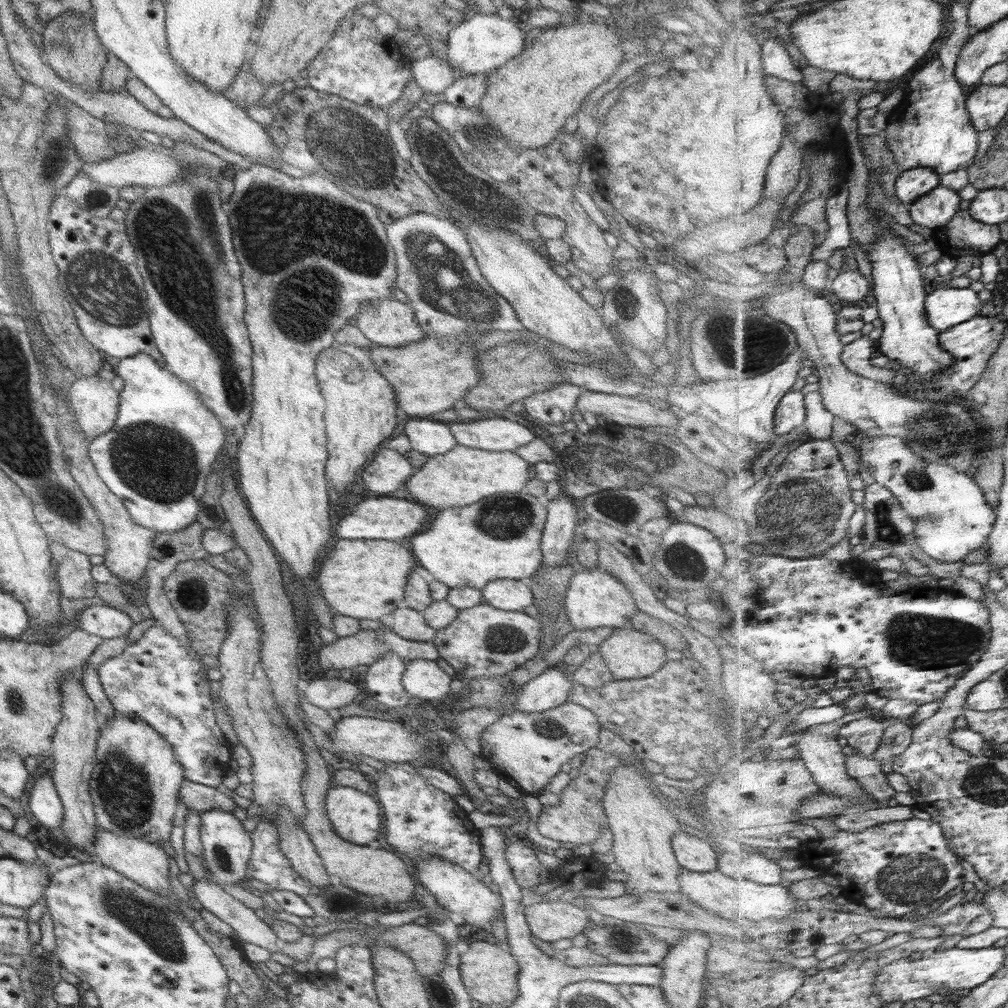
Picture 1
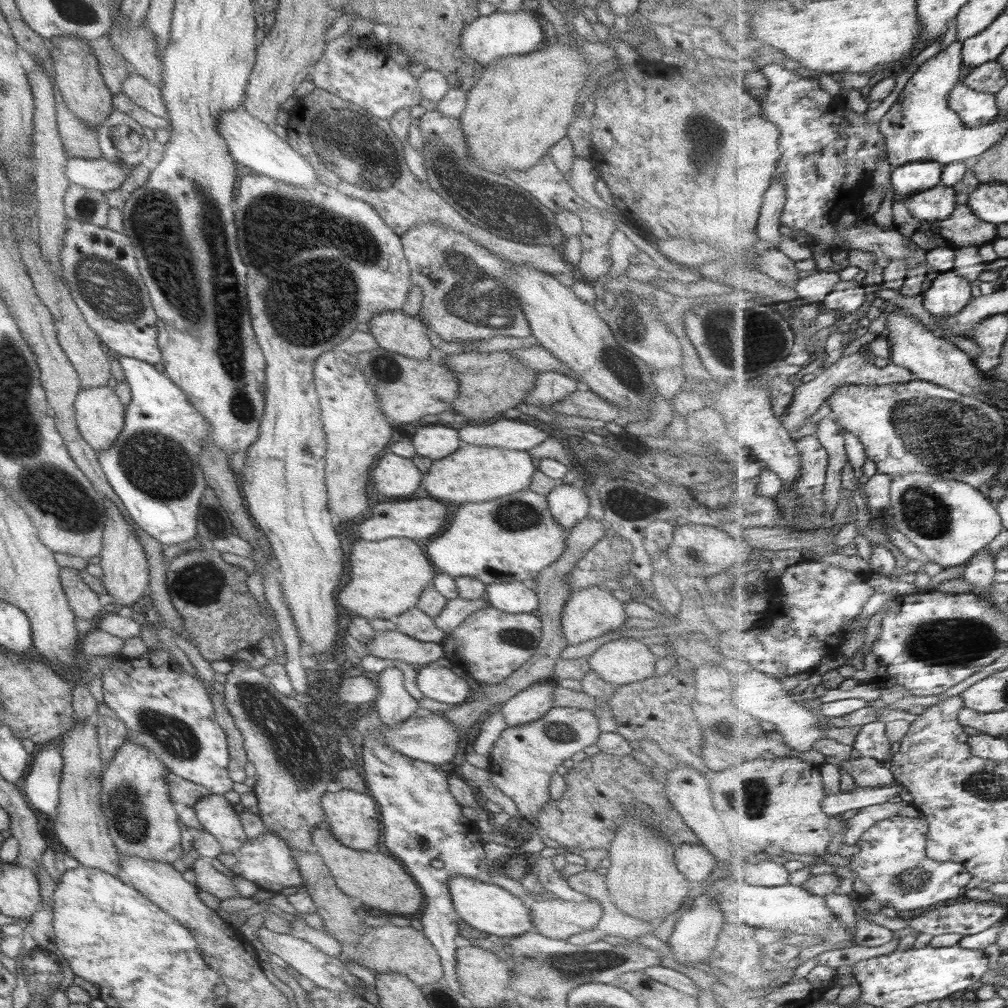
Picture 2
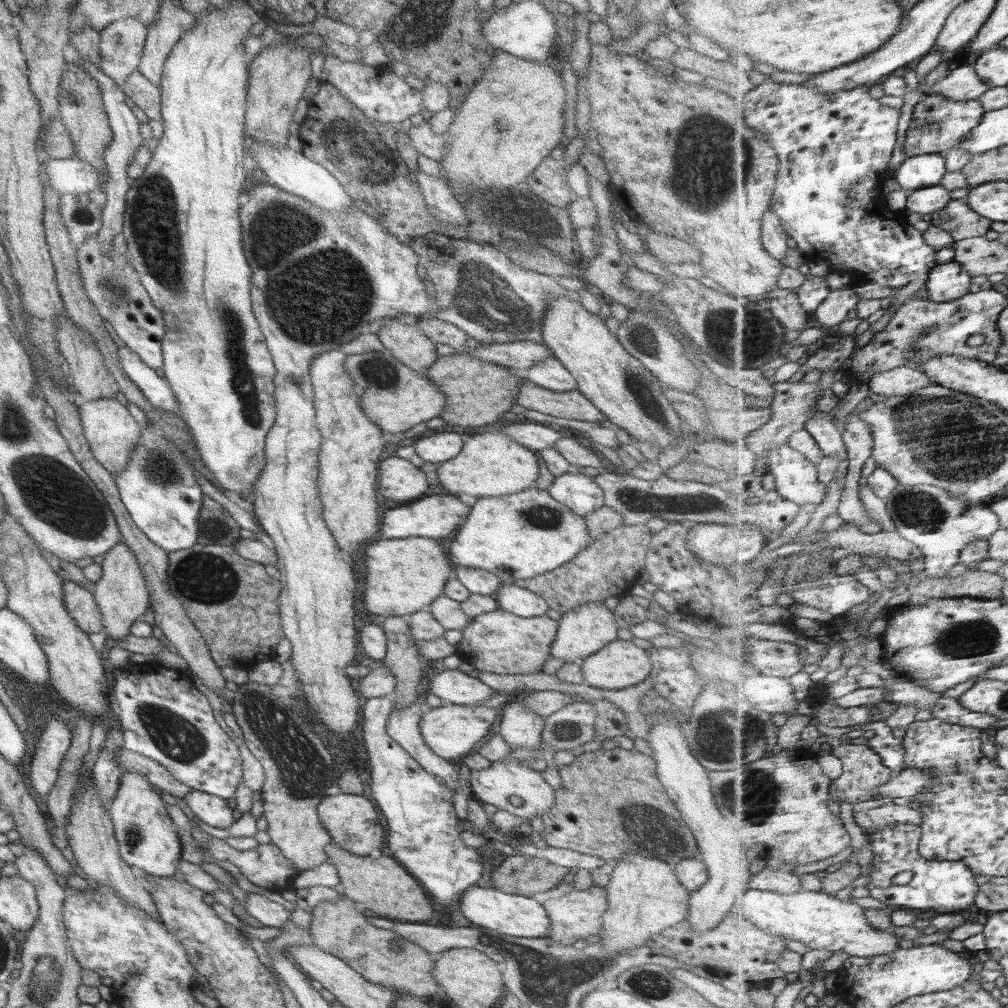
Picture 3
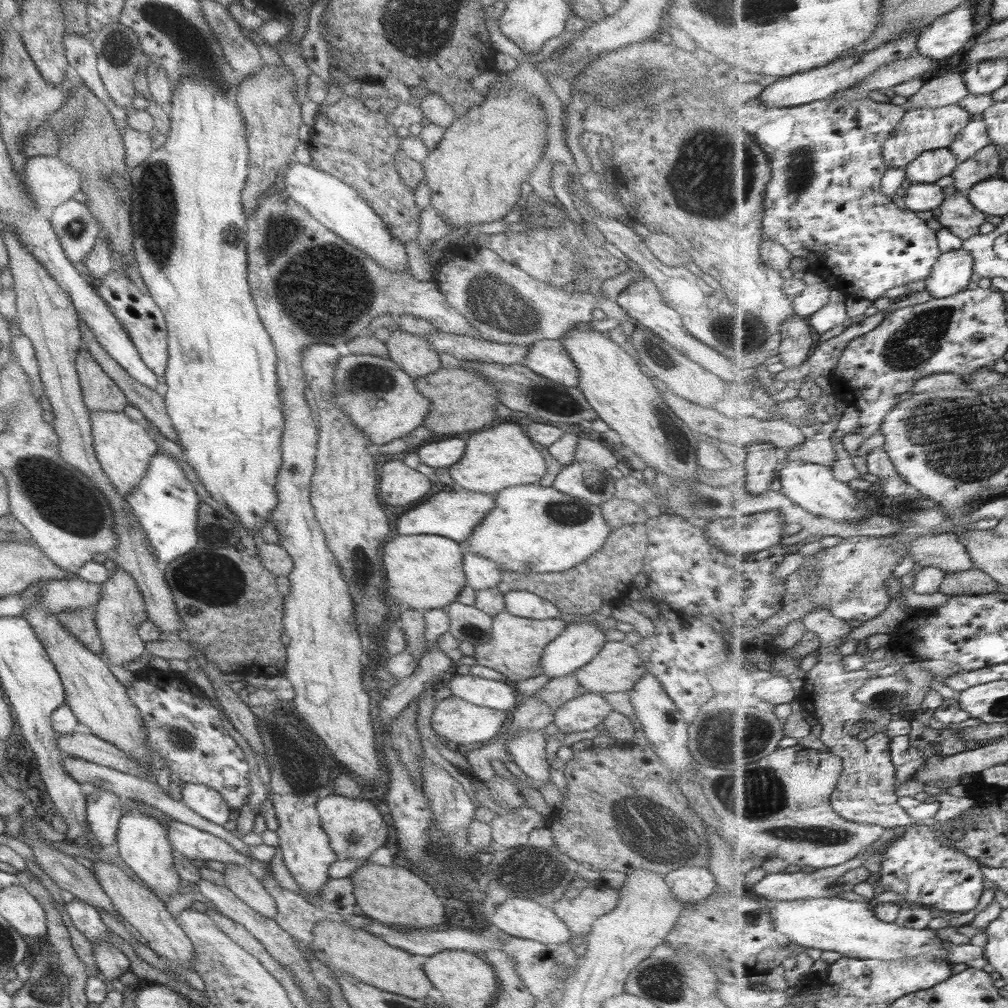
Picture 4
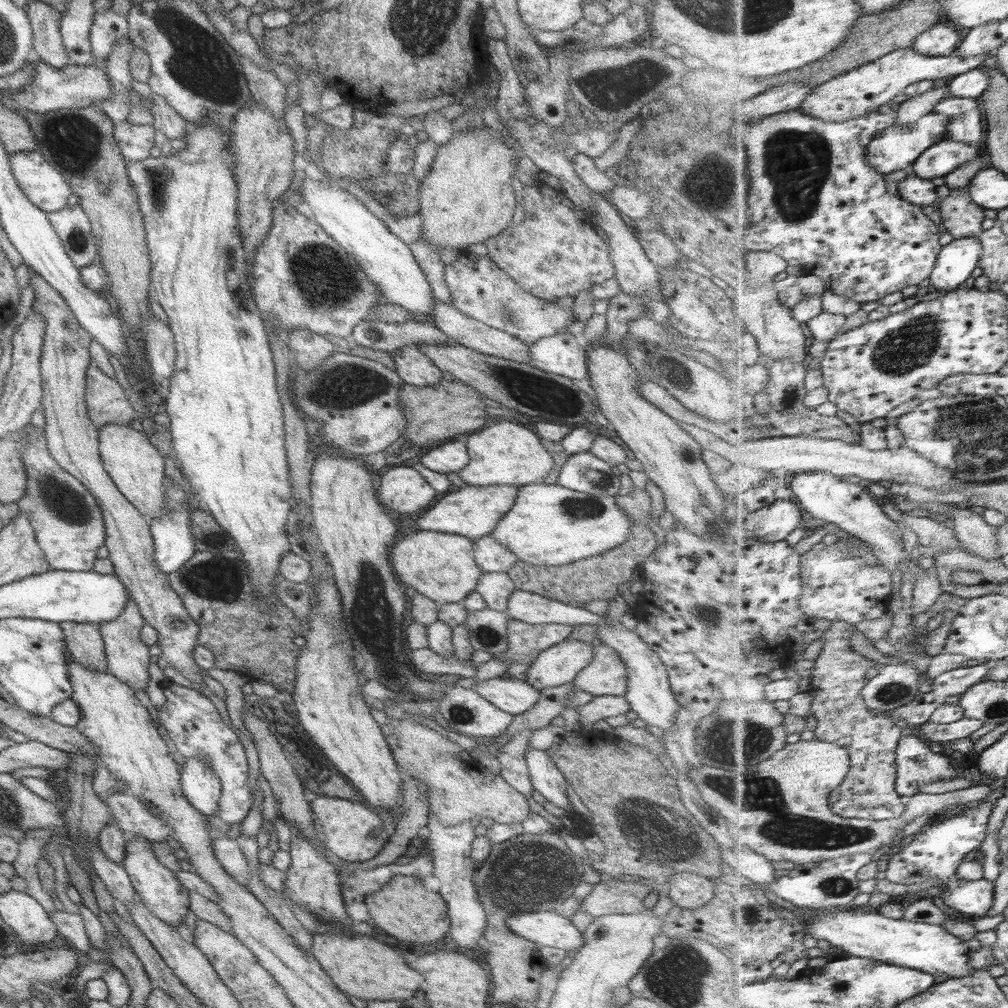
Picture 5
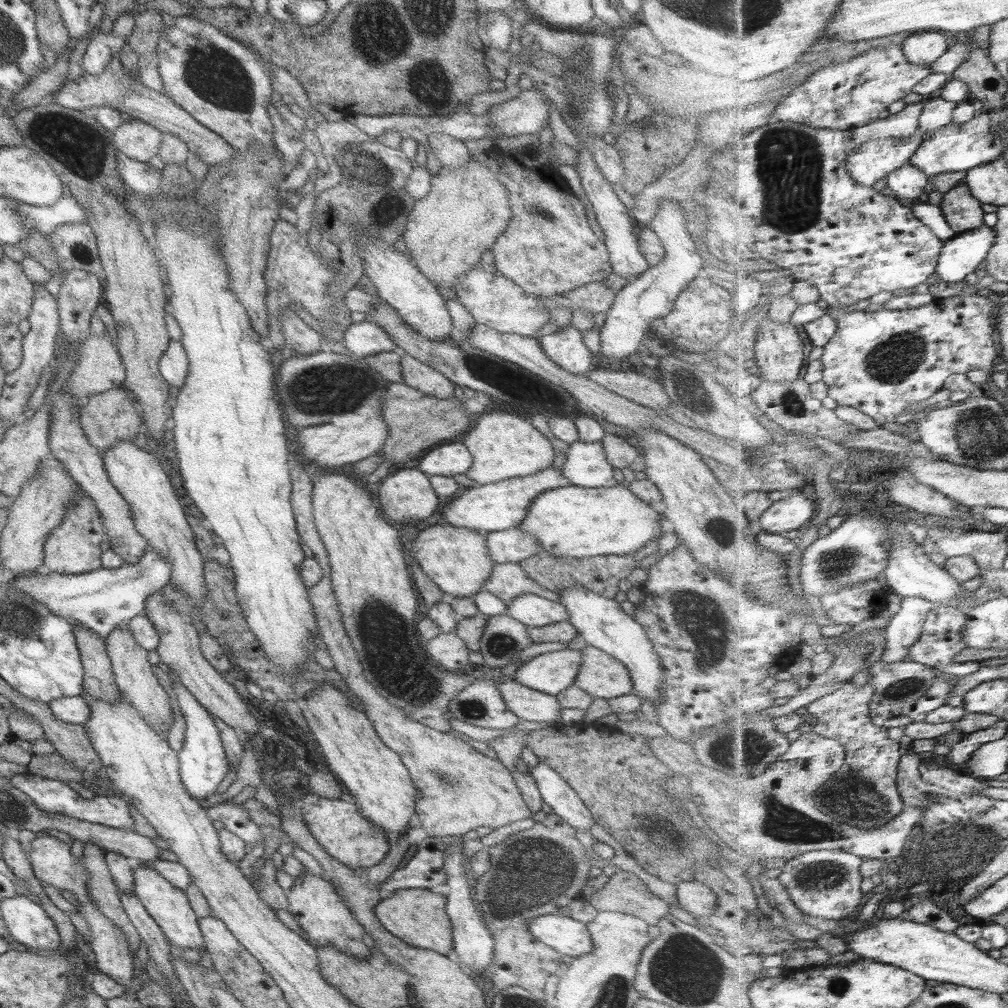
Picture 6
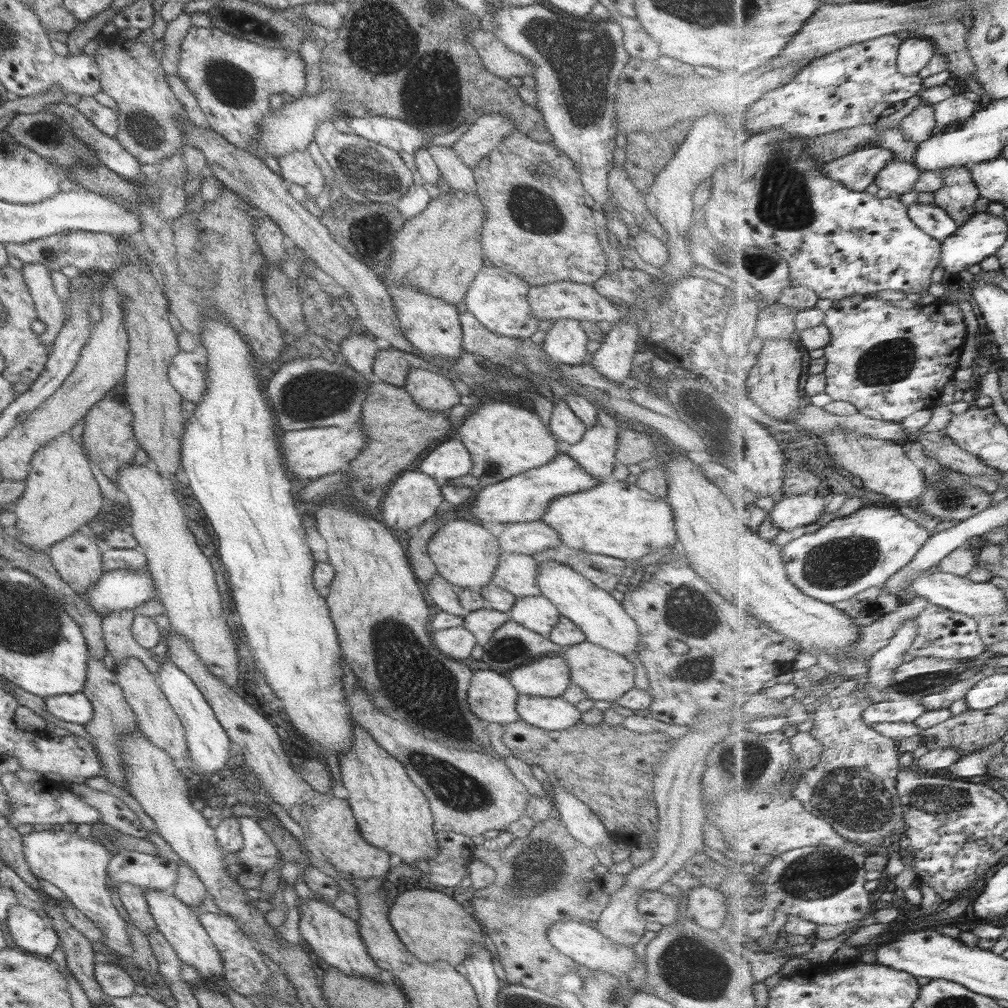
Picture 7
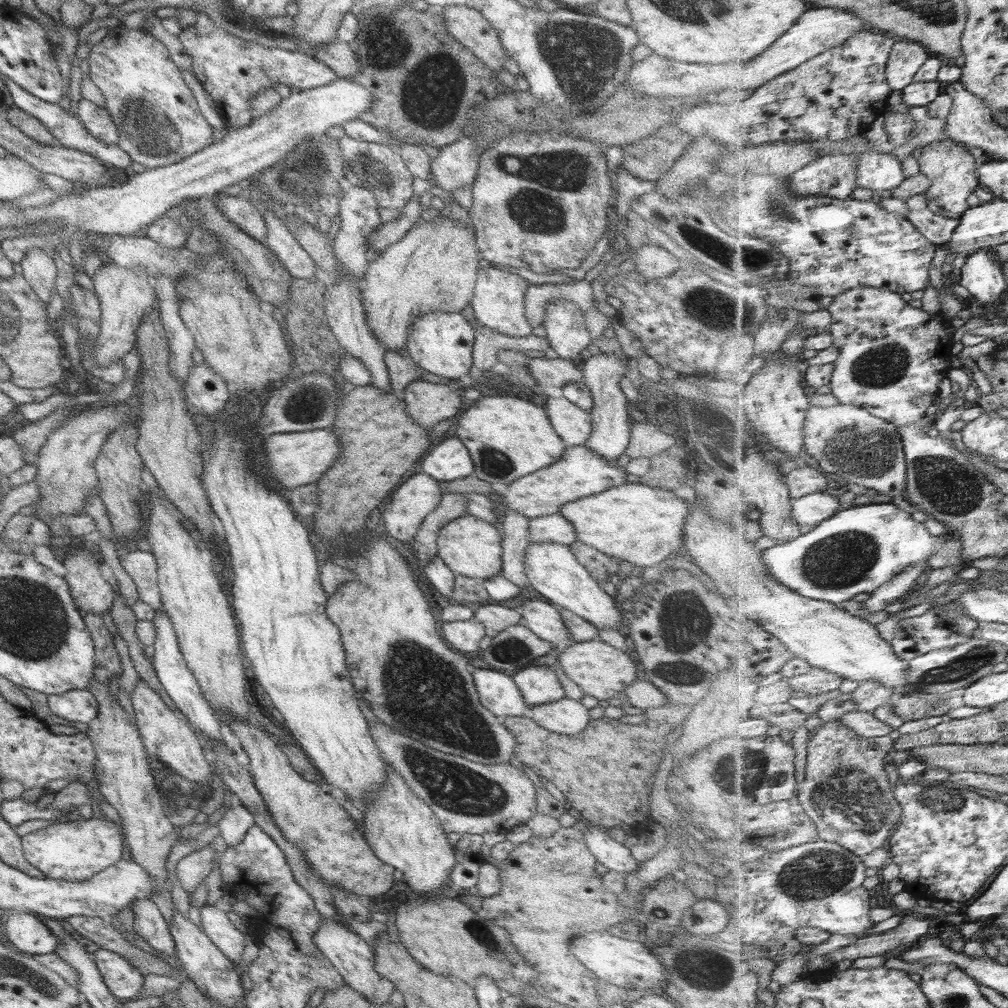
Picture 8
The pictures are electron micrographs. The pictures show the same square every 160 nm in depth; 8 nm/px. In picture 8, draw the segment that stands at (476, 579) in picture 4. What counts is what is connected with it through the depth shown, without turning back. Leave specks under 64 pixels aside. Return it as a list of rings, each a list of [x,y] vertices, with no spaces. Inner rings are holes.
[[[559,513],[529,519],[527,530],[529,545],[531,543],[569,545],[576,540],[575,529]]]

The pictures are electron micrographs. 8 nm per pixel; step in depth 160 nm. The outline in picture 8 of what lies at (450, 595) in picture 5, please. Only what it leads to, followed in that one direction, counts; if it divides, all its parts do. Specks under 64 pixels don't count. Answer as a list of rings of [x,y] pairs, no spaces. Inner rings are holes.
[[[460,516],[438,528],[436,555],[453,576],[487,580],[501,571],[501,537],[499,528],[472,516]]]

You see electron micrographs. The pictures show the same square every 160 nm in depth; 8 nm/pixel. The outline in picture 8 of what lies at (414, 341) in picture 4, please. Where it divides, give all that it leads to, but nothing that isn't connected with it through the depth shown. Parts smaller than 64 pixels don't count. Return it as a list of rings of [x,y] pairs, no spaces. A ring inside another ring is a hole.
[[[416,380],[408,384],[401,399],[407,417],[411,418],[415,425],[427,430],[431,430],[432,427],[443,422],[443,420],[454,417],[459,406],[461,406],[461,392],[451,391],[443,384],[430,383],[426,380]]]

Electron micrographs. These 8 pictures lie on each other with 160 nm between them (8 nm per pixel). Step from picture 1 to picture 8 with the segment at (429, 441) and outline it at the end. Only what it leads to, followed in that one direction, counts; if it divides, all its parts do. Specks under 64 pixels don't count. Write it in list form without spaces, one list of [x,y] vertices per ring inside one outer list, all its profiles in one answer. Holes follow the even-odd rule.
[[[449,438],[437,444],[421,460],[421,473],[433,478],[437,483],[450,482],[472,475],[473,464],[460,440]]]

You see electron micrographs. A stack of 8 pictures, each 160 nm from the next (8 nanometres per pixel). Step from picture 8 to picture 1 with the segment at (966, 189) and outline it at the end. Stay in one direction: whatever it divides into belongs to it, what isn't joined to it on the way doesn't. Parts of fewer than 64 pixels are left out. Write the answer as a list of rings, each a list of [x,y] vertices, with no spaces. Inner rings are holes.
[[[960,210],[950,224],[934,231],[938,246],[953,257],[977,256],[993,252],[1002,243],[998,225],[975,220],[968,210]]]

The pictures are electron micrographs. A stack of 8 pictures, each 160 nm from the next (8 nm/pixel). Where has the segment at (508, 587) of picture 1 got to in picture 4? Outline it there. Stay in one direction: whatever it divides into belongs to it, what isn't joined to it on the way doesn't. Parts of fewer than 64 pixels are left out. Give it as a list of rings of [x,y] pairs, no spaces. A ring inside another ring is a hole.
[[[512,590],[503,594],[504,611],[531,620],[557,619],[560,610],[535,593]]]

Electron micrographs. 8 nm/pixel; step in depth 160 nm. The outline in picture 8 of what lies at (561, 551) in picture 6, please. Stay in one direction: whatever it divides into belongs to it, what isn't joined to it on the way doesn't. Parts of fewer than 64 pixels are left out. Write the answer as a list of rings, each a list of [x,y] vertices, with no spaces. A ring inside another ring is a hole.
[[[626,483],[565,504],[558,513],[571,523],[575,529],[577,541],[591,546],[609,557],[613,556],[619,561],[647,568],[655,567],[665,559],[667,560],[682,546],[681,534],[689,510],[687,510],[687,504],[682,499],[675,498],[669,490],[643,486],[639,483]]]

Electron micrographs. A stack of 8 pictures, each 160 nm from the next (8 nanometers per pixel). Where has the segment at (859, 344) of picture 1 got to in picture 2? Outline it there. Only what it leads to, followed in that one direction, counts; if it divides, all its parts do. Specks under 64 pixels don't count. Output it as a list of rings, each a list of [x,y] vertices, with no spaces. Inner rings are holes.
[[[858,350],[856,353],[840,357],[827,369],[820,371],[818,376],[812,381],[802,383],[796,388],[794,399],[787,409],[787,416],[782,420],[783,427],[789,432],[794,432],[805,425],[807,420],[819,410],[819,406],[823,406],[825,401],[844,384],[866,384],[867,386],[885,386],[886,384],[903,384],[915,380],[915,373],[908,368],[897,366],[895,363],[888,364],[885,367],[877,367],[865,359],[865,351]]]

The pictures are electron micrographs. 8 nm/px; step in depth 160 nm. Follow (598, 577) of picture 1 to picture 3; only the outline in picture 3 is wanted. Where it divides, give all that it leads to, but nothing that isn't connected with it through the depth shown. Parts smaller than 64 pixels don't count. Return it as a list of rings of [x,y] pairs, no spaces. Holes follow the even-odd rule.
[[[586,602],[574,608],[557,620],[556,633],[549,647],[550,657],[563,660],[567,664],[580,665],[582,660],[601,650],[606,644],[617,639],[617,630],[612,611],[604,607],[601,602]]]

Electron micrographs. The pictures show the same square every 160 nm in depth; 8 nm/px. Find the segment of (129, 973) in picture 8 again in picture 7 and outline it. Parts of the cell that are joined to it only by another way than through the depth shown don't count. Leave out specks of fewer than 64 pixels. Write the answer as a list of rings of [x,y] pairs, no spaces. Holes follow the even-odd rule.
[[[95,964],[94,980],[107,998],[125,998],[133,994],[135,983],[125,970],[111,964]]]

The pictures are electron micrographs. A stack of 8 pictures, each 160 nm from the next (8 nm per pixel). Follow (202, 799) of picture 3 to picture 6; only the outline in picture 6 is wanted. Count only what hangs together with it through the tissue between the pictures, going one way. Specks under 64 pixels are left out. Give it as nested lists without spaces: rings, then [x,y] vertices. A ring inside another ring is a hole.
[[[172,681],[172,691],[177,702],[177,708],[185,722],[181,750],[176,752],[178,758],[178,773],[185,790],[198,802],[215,789],[225,773],[228,772],[228,762],[225,751],[219,740],[218,728],[193,695],[179,681]]]

